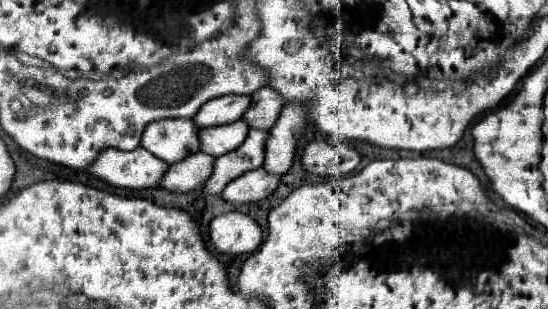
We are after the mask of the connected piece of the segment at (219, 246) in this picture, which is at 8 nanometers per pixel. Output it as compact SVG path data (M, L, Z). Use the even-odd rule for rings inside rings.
M228 212L210 222L210 244L218 254L250 254L262 242L260 226L246 214Z

